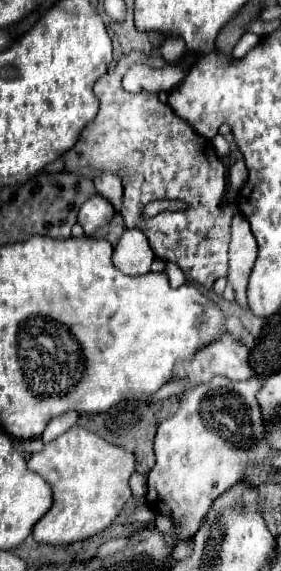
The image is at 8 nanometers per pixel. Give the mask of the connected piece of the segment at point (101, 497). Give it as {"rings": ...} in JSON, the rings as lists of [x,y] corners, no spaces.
{"rings":[[[77,425],[47,443],[41,453],[31,455],[27,465],[53,489],[53,507],[33,529],[33,537],[39,543],[71,545],[101,533],[115,521],[121,507],[131,497],[129,477],[135,471],[133,453],[111,445],[103,437]]]}

